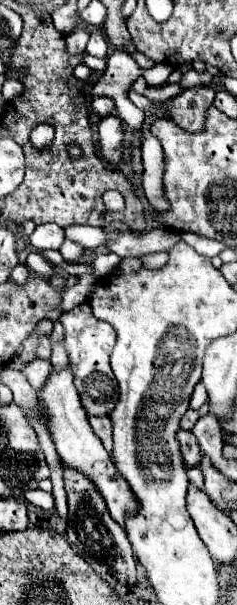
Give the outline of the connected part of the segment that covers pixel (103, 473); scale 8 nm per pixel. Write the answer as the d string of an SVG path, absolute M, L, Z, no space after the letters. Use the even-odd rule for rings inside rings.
M65 366L61 370L53 368L47 382L45 382L45 386L39 392L39 398L41 398L41 404L45 406L47 428L49 428L51 440L55 444L55 450L57 450L61 462L67 468L77 470L83 476L87 476L95 484L95 488L101 492L111 518L117 524L125 526L125 518L139 512L139 502L137 502L131 486L127 484L127 480L115 468L115 464L111 460L111 454L103 450L101 440L97 438L97 434L93 434L93 430L89 426L87 414L85 414L85 410L83 410L83 406L79 402L79 394L77 394L75 386L73 386L71 366Z

